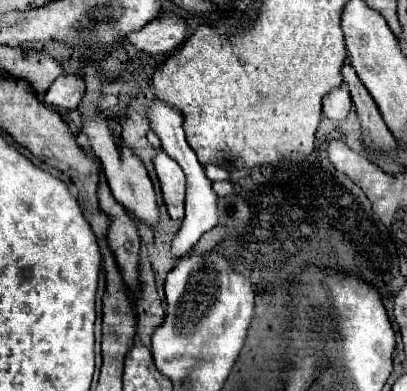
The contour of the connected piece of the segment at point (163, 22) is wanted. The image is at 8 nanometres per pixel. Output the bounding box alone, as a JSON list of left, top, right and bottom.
[126,16,186,54]

